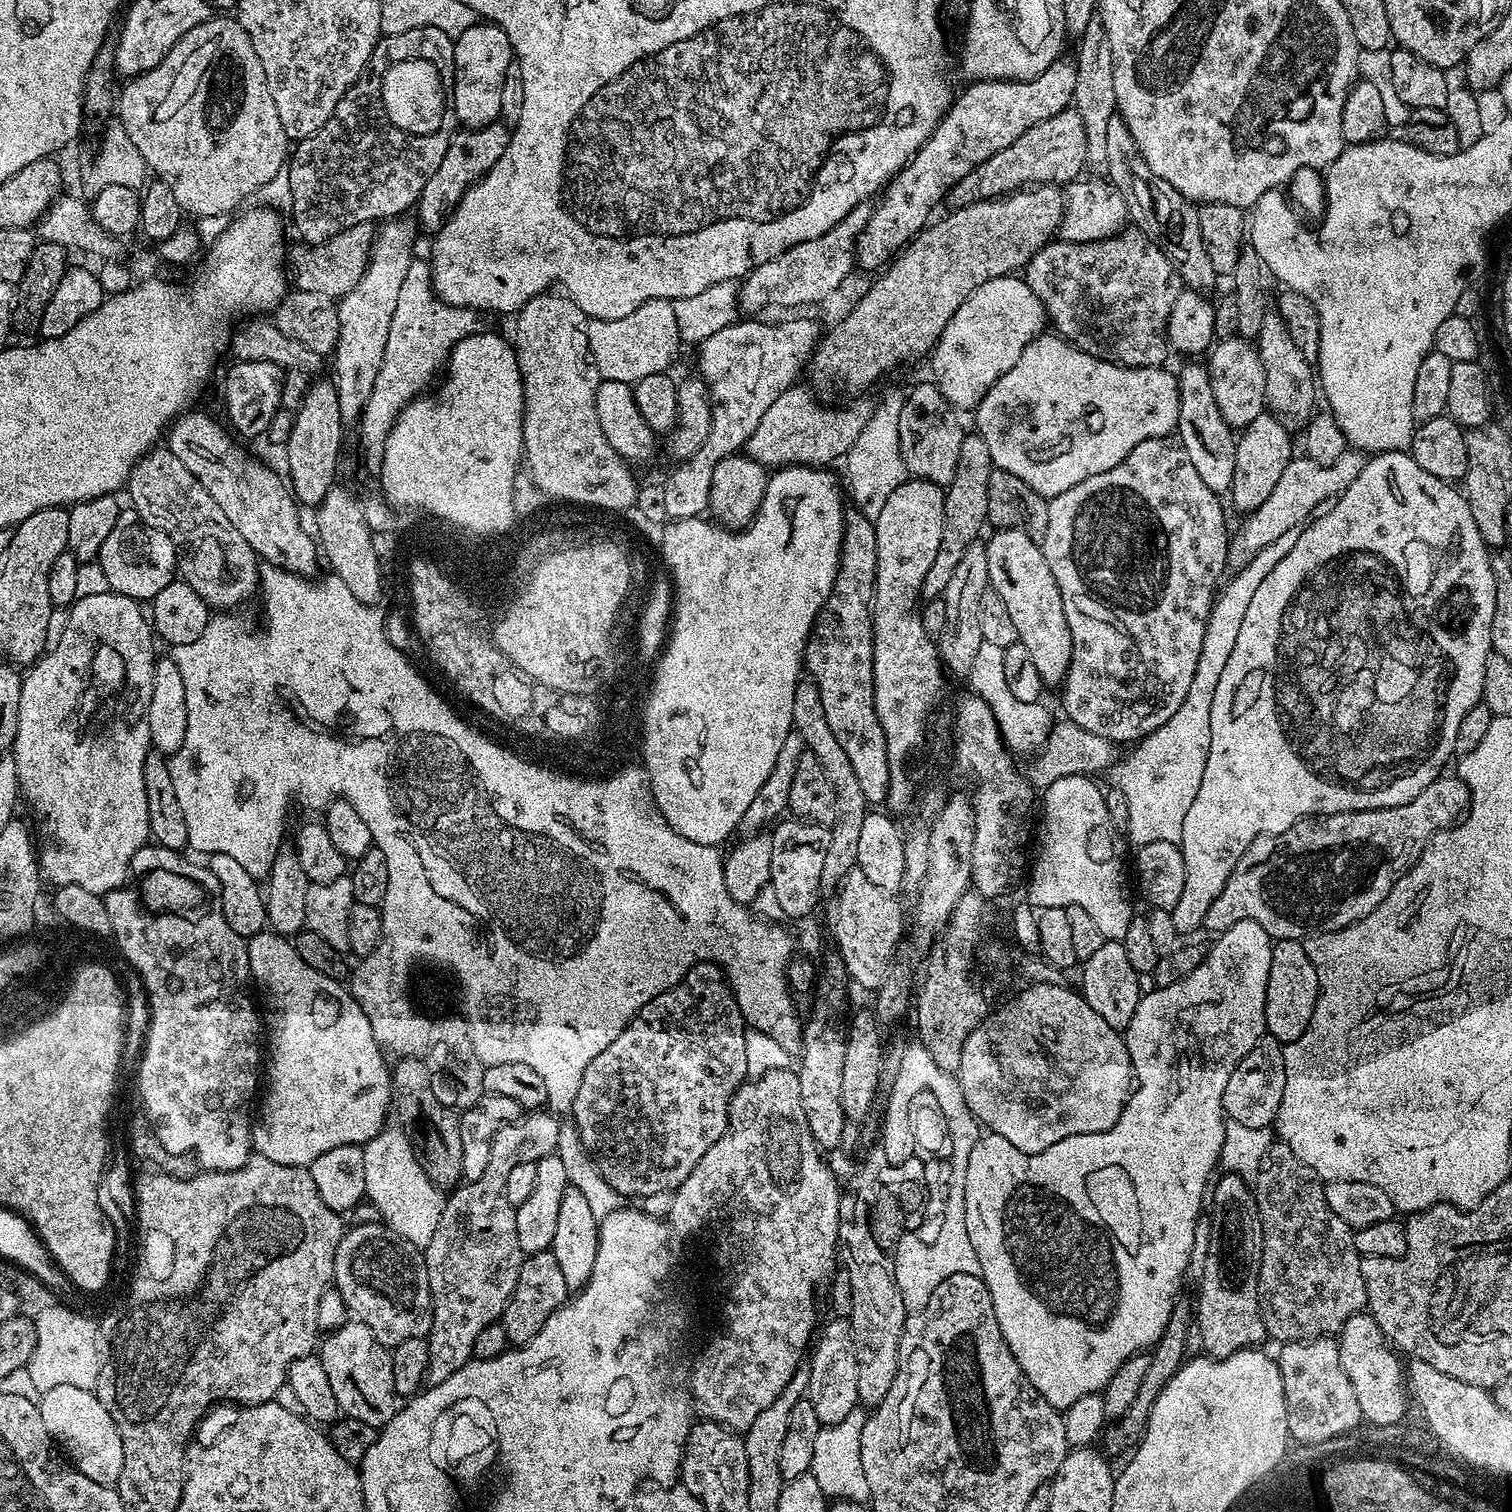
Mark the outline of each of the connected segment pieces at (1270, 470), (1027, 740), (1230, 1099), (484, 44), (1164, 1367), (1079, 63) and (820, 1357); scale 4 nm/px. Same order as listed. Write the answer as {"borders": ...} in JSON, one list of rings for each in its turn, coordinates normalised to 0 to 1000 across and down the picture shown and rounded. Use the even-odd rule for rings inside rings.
{"borders":[[[[837,271],[827,282],[819,286],[816,300],[816,319],[813,323],[815,333],[821,340],[832,337],[843,324],[843,319],[848,316],[853,304],[855,304],[854,288],[852,286],[853,281],[847,276]]],[[[651,423],[649,427],[647,427],[647,433],[644,435],[644,440],[642,440],[639,450],[640,452],[643,452],[642,457],[647,459],[649,464],[652,464],[652,467],[655,467],[667,497],[670,499],[685,499],[693,490],[697,474],[690,468],[690,465],[675,464],[675,462],[671,462],[671,459],[668,459],[668,456],[665,454],[664,430],[663,427],[657,427]]],[[[837,684],[829,694],[816,705],[816,710],[813,710],[813,716],[811,716],[811,724],[808,724],[810,739],[823,745],[841,747],[844,742],[845,731],[848,731],[848,721],[851,721],[849,690]]],[[[315,15],[301,24],[300,52],[299,52],[299,71],[302,80],[308,85],[318,85],[331,79],[332,56],[335,45],[340,38],[337,25],[327,15]]],[[[776,864],[774,874],[771,877],[769,885],[765,889],[762,890],[761,892],[761,903],[758,903],[755,911],[755,917],[753,917],[753,925],[750,926],[750,930],[747,930],[747,933],[743,937],[741,937],[737,940],[733,941],[729,945],[729,954],[730,954],[731,956],[729,956],[729,957],[733,961],[743,960],[745,961],[747,959],[751,958],[756,951],[757,946],[759,944],[759,938],[766,922],[771,917],[771,914],[774,914],[774,911],[776,911],[776,909],[782,903],[784,897],[786,896],[786,883],[788,881],[789,883],[790,881],[790,870],[786,866],[785,868],[784,866],[780,864]]],[[[723,12],[721,17],[713,24],[712,37],[712,56],[709,63],[709,69],[712,75],[716,78],[716,83],[718,86],[719,110],[731,112],[731,81],[739,76],[737,65],[737,38],[734,36],[734,26],[731,25],[731,20],[726,12]]],[[[550,872],[542,881],[536,894],[533,925],[541,935],[543,943],[553,942],[569,929],[567,925],[567,898],[565,898],[565,882],[561,872]],[[540,892],[540,892],[539,892]],[[537,899],[537,902],[536,902]]]]}

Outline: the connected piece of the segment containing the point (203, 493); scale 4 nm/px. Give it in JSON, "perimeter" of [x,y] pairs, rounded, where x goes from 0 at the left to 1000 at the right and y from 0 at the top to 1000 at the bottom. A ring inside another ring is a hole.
{"perimeter":[[[110,295],[97,299],[87,310],[83,318],[87,335],[96,347],[106,349],[115,358],[118,368],[118,381],[130,392],[138,403],[156,403],[161,397],[170,394],[173,373],[163,356],[155,351],[152,343],[147,340],[144,332],[139,329],[136,321],[115,303]]]}

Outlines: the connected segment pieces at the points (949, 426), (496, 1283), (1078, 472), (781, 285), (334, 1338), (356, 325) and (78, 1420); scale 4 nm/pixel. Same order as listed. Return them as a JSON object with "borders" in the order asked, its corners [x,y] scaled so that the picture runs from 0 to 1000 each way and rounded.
{"borders":[[[[613,253],[607,255],[603,260],[598,262],[594,278],[596,303],[601,315],[614,317],[621,323],[626,323],[627,320],[631,319],[631,311],[634,311],[634,300],[636,298],[639,284],[632,276],[634,275],[633,271],[626,266],[618,253]]],[[[352,734],[345,737],[340,742],[332,745],[332,747],[329,747],[329,750],[327,750],[325,753],[324,769],[321,769],[319,779],[305,782],[298,789],[300,791],[297,790],[294,793],[290,813],[287,813],[287,819],[284,819],[283,825],[279,828],[279,835],[282,837],[286,856],[286,876],[282,884],[282,913],[284,916],[295,914],[298,909],[306,906],[306,903],[313,899],[312,894],[316,882],[319,882],[321,877],[329,875],[333,871],[337,861],[337,856],[340,856],[340,851],[343,851],[343,840],[345,840],[348,830],[345,824],[343,824],[341,797],[337,795],[337,792],[335,792],[335,778],[337,777],[337,774],[340,774],[340,771],[343,771],[345,769],[354,769],[359,765],[366,764],[369,758],[370,744],[371,741],[364,735]]],[[[688,221],[682,225],[679,229],[679,231],[676,231],[676,237],[673,237],[671,242],[665,245],[665,247],[663,247],[663,250],[660,250],[660,253],[657,253],[657,255],[655,255],[655,258],[648,264],[648,267],[644,271],[645,285],[652,292],[652,298],[655,298],[657,308],[671,313],[671,316],[676,316],[676,319],[679,319],[679,321],[681,321],[681,324],[684,324],[687,328],[691,329],[702,327],[705,324],[708,324],[708,321],[713,321],[713,319],[718,319],[718,316],[724,316],[724,313],[731,313],[731,311],[737,311],[737,308],[739,308],[739,306],[742,306],[745,303],[745,300],[747,300],[747,298],[750,298],[750,295],[753,295],[753,292],[758,292],[761,290],[777,286],[779,279],[779,249],[777,245],[772,246],[770,242],[745,243],[741,241],[718,234],[715,230],[711,230],[707,228],[700,221],[693,222]]],[[[576,134],[569,135],[546,155],[536,157],[495,180],[489,188],[489,204],[495,208],[503,208],[510,201],[514,201],[516,204],[529,204],[531,201],[540,201],[552,195],[565,178],[566,159],[576,144],[577,139]]],[[[235,872],[231,872],[226,878],[220,878],[217,884],[211,887],[210,896],[213,904],[216,906],[216,911],[218,911],[218,917],[221,919],[221,925],[224,925],[224,930],[228,937],[242,940],[249,945],[252,945],[261,938],[263,933],[263,924],[261,919],[261,903],[259,903],[259,895],[253,888],[247,885],[245,877]]],[[[259,144],[249,153],[249,159],[246,163],[246,169],[243,172],[237,189],[228,196],[224,196],[224,226],[221,237],[222,237],[222,249],[221,253],[224,258],[224,271],[228,281],[233,282],[238,277],[238,273],[245,266],[250,245],[253,245],[253,237],[255,234],[255,223],[258,221],[258,210],[263,203],[263,194],[266,192],[266,187],[269,185],[269,179],[271,179],[274,171],[272,163],[275,161],[276,148],[274,145]]],[[[36,917],[26,924],[25,928],[28,940],[30,940],[30,946],[48,970],[57,975],[57,978],[62,978],[62,980],[76,982],[77,978],[81,975],[81,951],[78,948],[75,938],[73,938],[73,933],[67,930],[63,920],[52,917]]]]}

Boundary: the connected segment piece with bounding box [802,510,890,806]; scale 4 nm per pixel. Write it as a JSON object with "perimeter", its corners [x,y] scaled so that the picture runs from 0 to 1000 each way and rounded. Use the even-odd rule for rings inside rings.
{"perimeter":[[[559,338],[553,387],[537,413],[530,437],[542,460],[544,472],[546,472],[546,478],[549,478],[549,483],[552,483],[552,488],[554,488],[560,501],[562,501],[562,507],[565,507],[565,512],[567,512],[567,517],[570,517],[570,525],[577,533],[582,533],[587,530],[589,520],[586,487],[583,485],[583,478],[581,478],[581,472],[578,470],[577,391],[580,374],[579,346],[569,338]]]}

